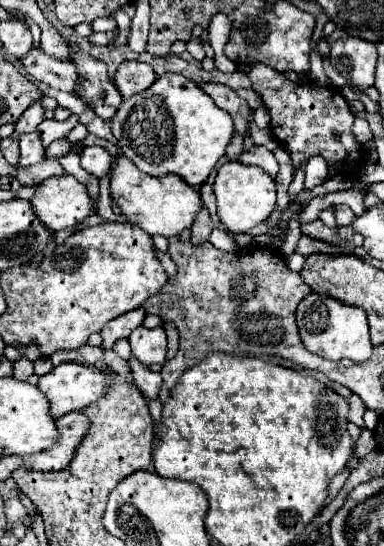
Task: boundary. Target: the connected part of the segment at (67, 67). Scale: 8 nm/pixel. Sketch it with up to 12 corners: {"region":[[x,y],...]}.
{"region":[[42,47],[20,61],[28,75],[52,89],[72,93],[76,67]]}

